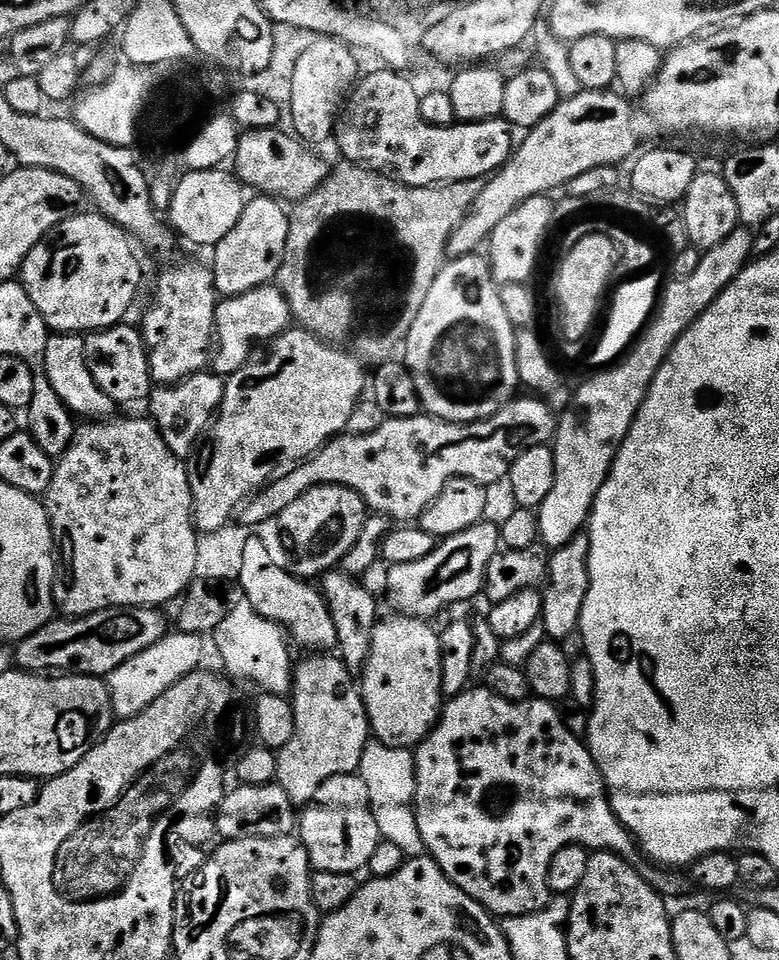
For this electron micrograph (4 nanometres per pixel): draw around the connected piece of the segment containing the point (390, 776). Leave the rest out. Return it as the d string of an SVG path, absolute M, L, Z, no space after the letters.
M370 742L364 747L362 754L362 762L358 769L358 775L363 778L368 787L370 794L370 806L374 814L374 822L378 822L378 830L383 839L394 842L394 846L398 846L398 850L402 850L405 857L415 858L425 855L424 843L422 842L422 834L418 830L418 822L416 821L416 810L414 801L416 798L416 757L407 748L395 748L394 746L386 746L379 742Z

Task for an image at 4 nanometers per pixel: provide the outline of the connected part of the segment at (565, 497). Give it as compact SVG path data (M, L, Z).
M747 226L736 228L734 234L730 234L730 238L725 238L724 241L718 242L718 246L707 249L701 255L694 274L690 274L686 278L669 279L669 284L667 281L663 285L660 299L656 305L656 315L652 317L652 323L649 324L648 329L640 335L640 341L633 344L632 353L630 358L626 358L626 363L617 366L614 370L597 371L580 389L578 387L575 389L571 404L564 409L556 426L554 447L552 448L556 463L554 490L550 490L546 502L542 502L542 506L538 510L540 540L542 544L545 544L545 546L543 545L545 549L555 550L566 546L566 542L570 542L575 536L579 536L585 531L592 514L592 503L595 502L596 496L602 490L602 486L610 474L620 444L626 438L662 362L666 362L666 358L678 342L678 338L682 338L682 334L686 334L689 326L727 290L730 282L734 282L734 278L738 278L738 274L753 259L753 256L754 232Z

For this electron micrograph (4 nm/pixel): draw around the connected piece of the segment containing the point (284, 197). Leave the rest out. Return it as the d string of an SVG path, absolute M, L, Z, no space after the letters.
M279 127L245 131L237 144L234 157L235 175L241 184L257 193L281 201L299 202L305 200L328 176L329 165L324 165L320 156L315 156L313 149L295 135L280 132Z

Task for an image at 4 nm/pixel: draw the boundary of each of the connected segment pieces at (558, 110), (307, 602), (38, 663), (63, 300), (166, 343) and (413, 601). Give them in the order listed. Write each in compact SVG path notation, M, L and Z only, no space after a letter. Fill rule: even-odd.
M605 90L602 92L585 92L577 91L577 96L561 99L560 104L546 118L542 118L542 122L538 122L538 126L527 129L524 141L515 145L512 156L491 176L484 180L482 194L478 194L478 198L474 202L474 206L468 211L467 218L458 226L458 230L454 230L454 234L448 243L448 256L455 258L457 256L471 256L477 251L476 248L485 243L491 237L494 230L498 230L498 226L510 214L514 214L514 210L518 210L518 206L522 206L522 202L526 202L535 196L548 196L552 194L555 188L563 189L570 182L574 182L574 178L578 178L578 174L582 174L585 170L595 170L597 166L617 166L623 165L623 160L637 155L640 144L640 132L636 129L636 116L632 113L632 108L627 99L619 91Z
M261 535L249 538L243 555L239 587L246 592L246 602L254 606L258 614L284 627L291 639L306 651L326 654L337 644L337 630L325 604L323 593L312 588L307 581L296 576L289 569L275 565L270 555L270 546L264 544ZM243 587L243 588L242 588Z
M107 608L79 618L56 618L15 645L17 669L33 674L75 674L108 678L130 658L148 650L169 631L163 611L150 608Z
M99 214L75 216L62 222L48 233L30 254L18 273L30 302L42 314L45 324L56 334L91 334L117 327L132 308L140 292L140 260L136 257L133 241L128 233L112 220Z
M207 263L180 264L157 278L156 301L149 306L142 323L153 385L180 384L209 367L216 340L217 307L216 283Z
M481 522L462 530L458 534L441 539L436 548L426 558L418 562L406 562L406 566L391 566L388 571L388 600L392 603L392 612L402 616L412 616L416 620L428 620L439 614L451 604L460 604L463 600L472 600L484 591L484 579L490 562L501 551L500 529L494 523Z

